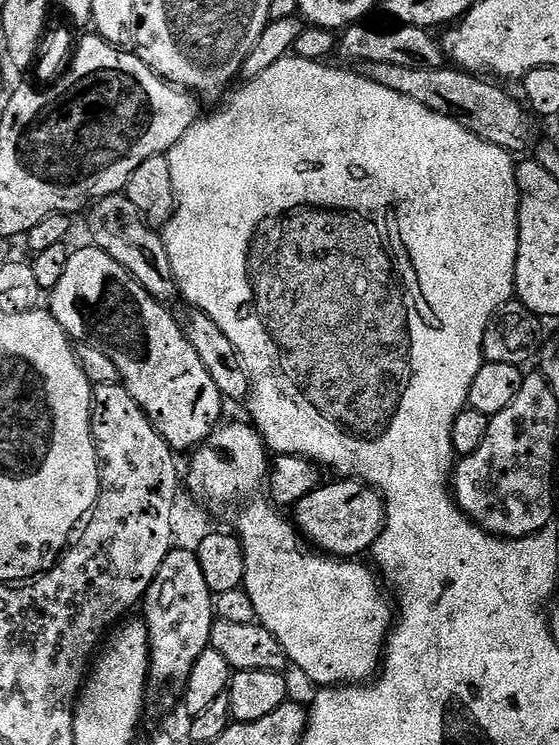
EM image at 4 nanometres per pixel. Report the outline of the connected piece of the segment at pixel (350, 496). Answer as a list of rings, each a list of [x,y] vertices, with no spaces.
[[[351,478],[333,479],[333,484],[321,483],[306,498],[302,498],[294,505],[294,523],[303,539],[313,549],[324,554],[331,554],[336,558],[360,558],[374,546],[374,542],[384,529],[384,500],[369,484]]]

